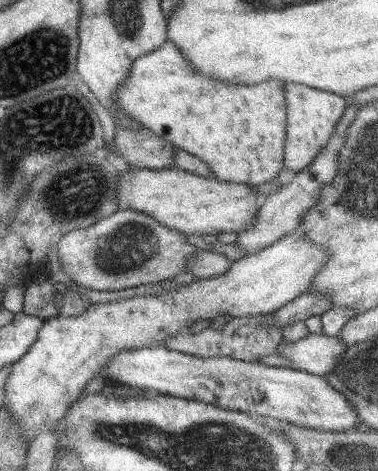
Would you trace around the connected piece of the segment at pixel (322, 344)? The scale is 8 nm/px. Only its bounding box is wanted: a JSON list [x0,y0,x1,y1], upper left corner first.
[274,333,344,377]

